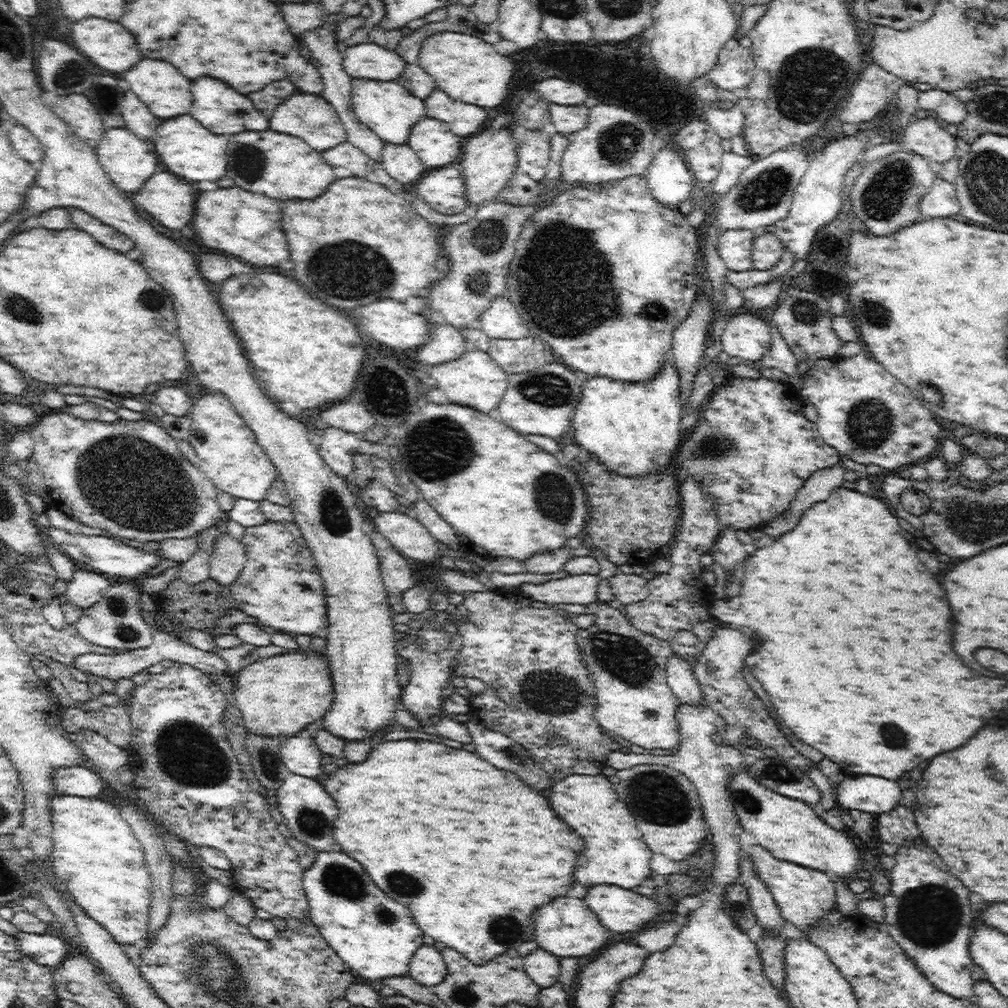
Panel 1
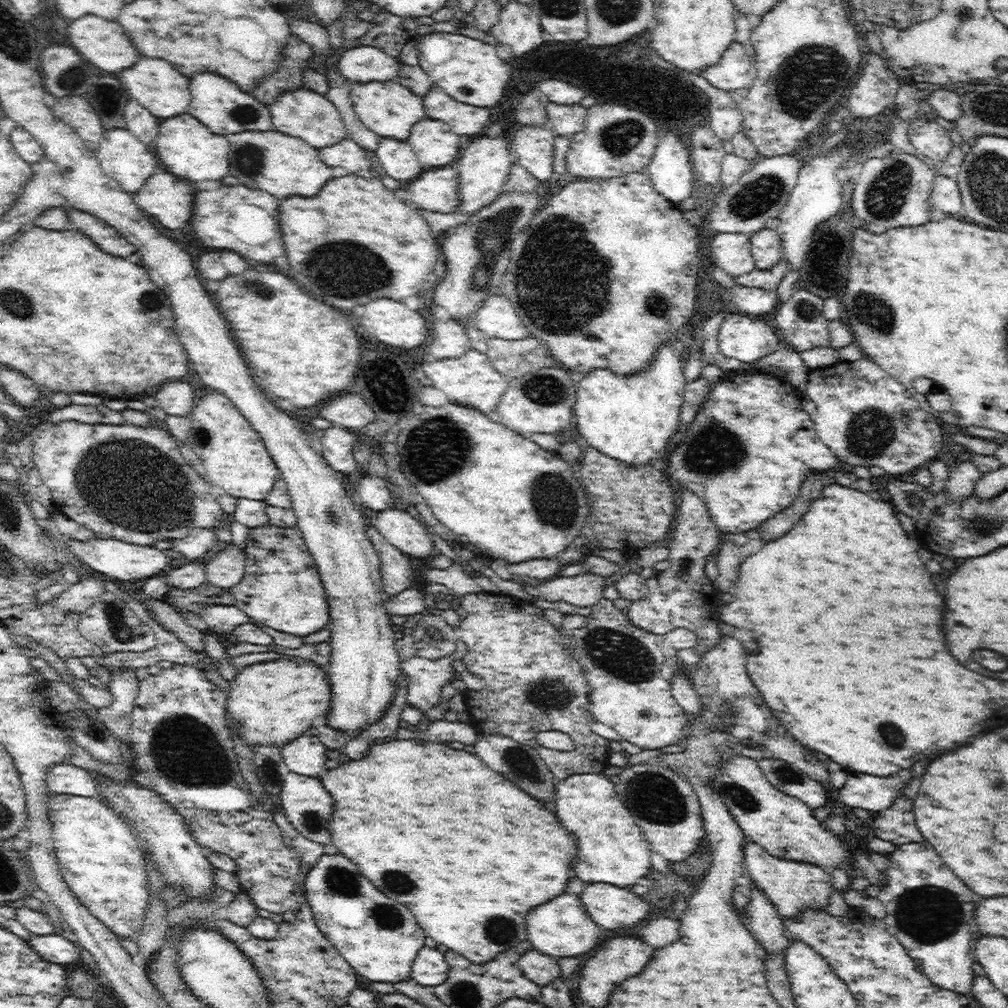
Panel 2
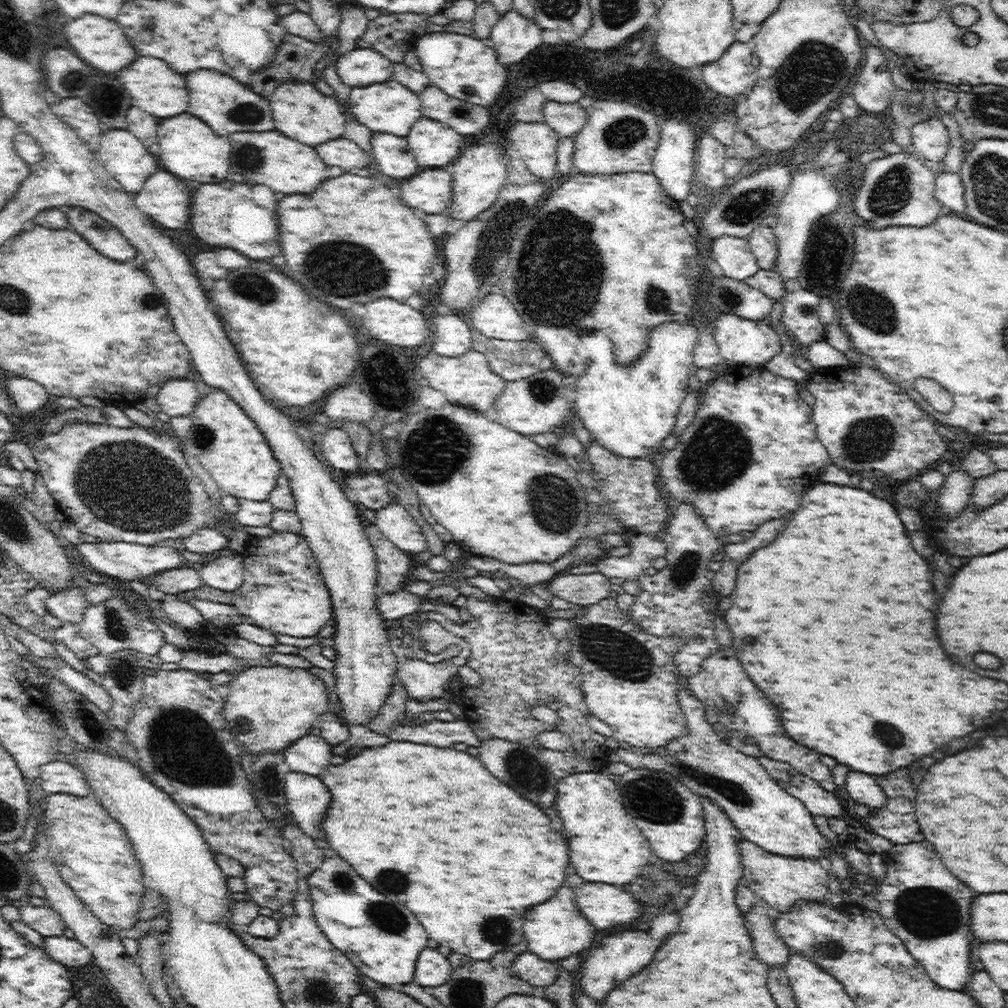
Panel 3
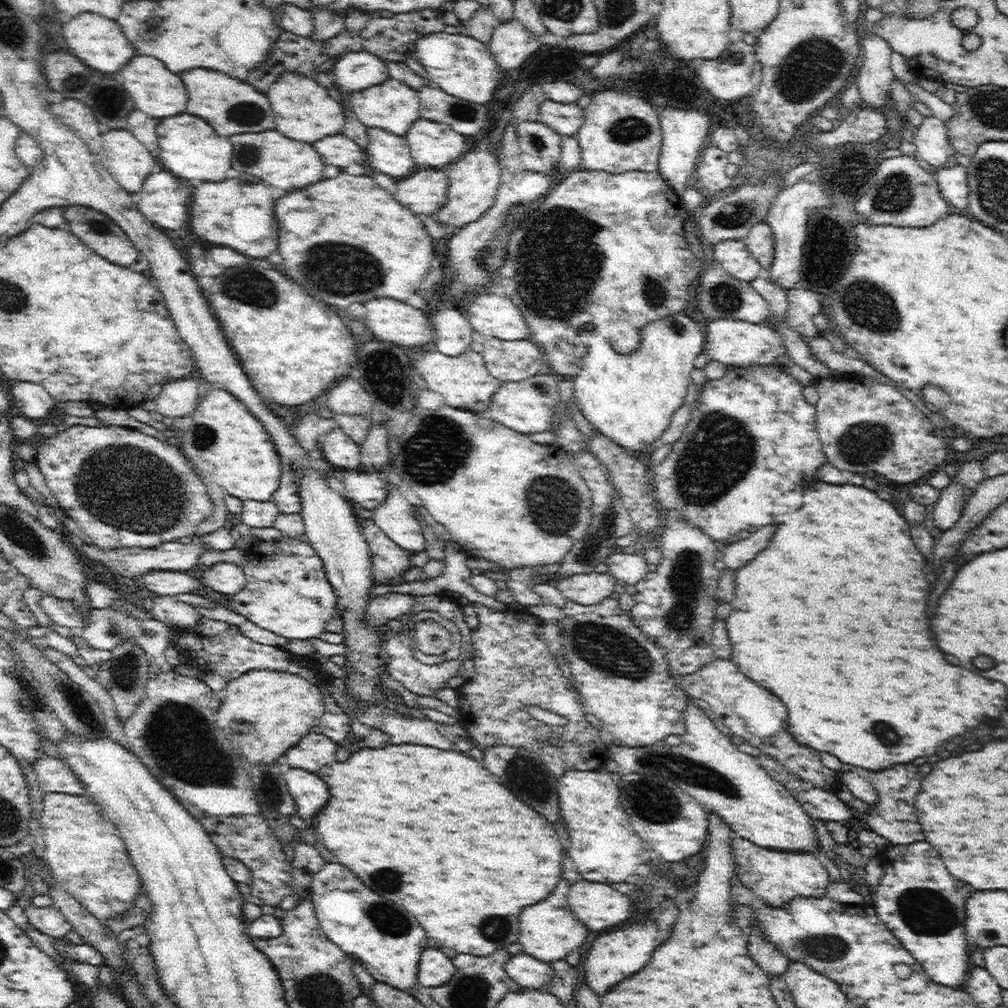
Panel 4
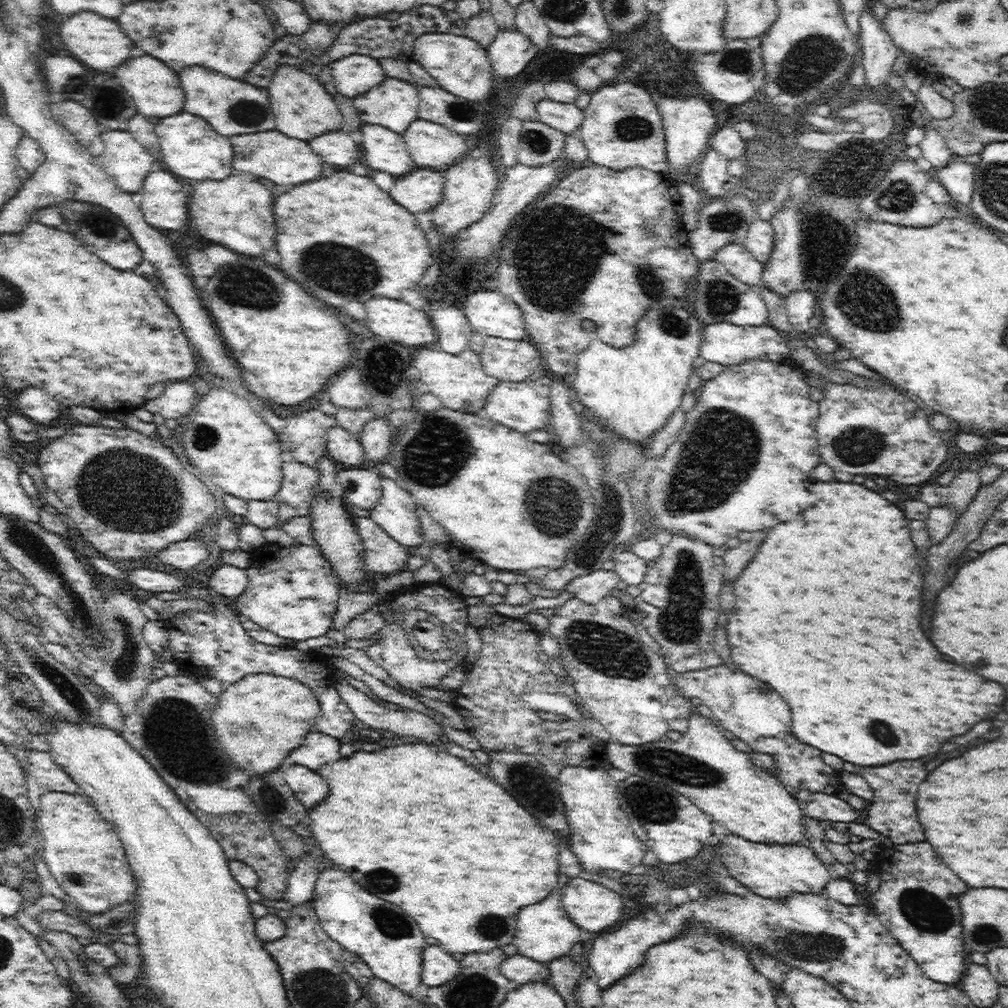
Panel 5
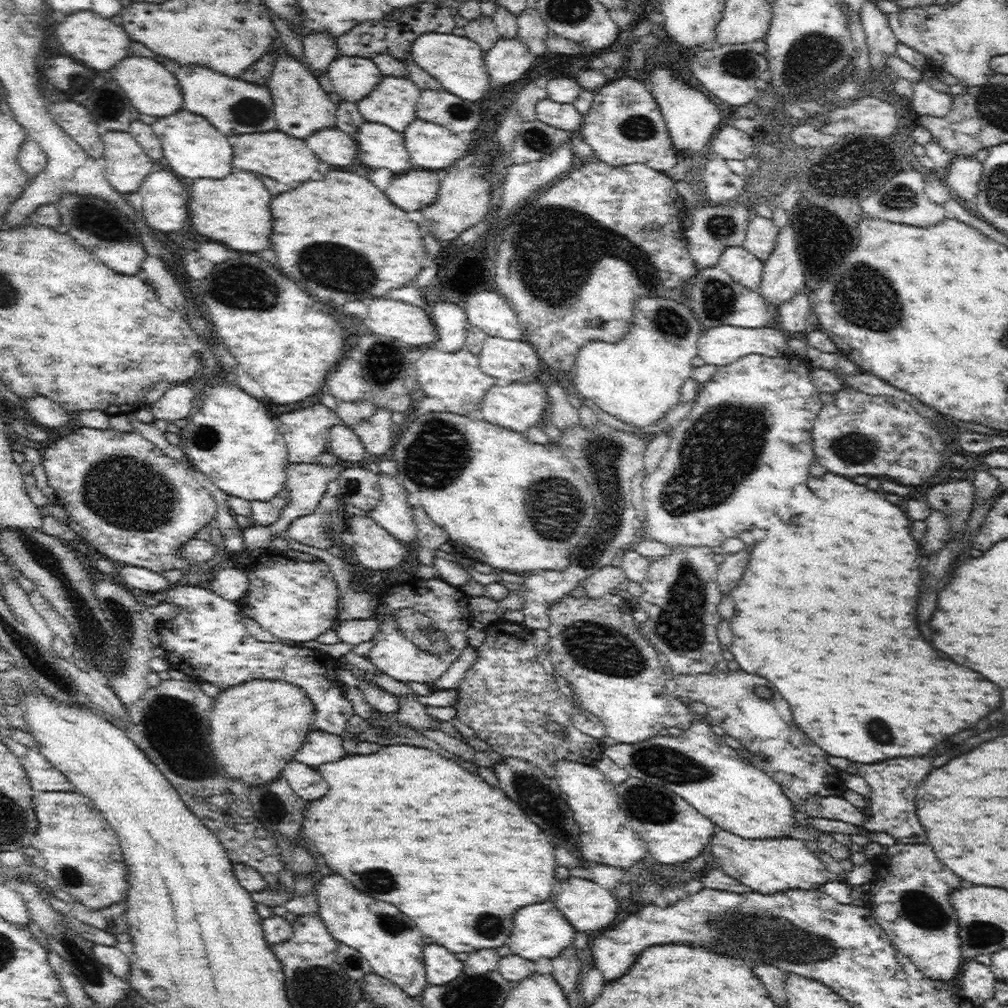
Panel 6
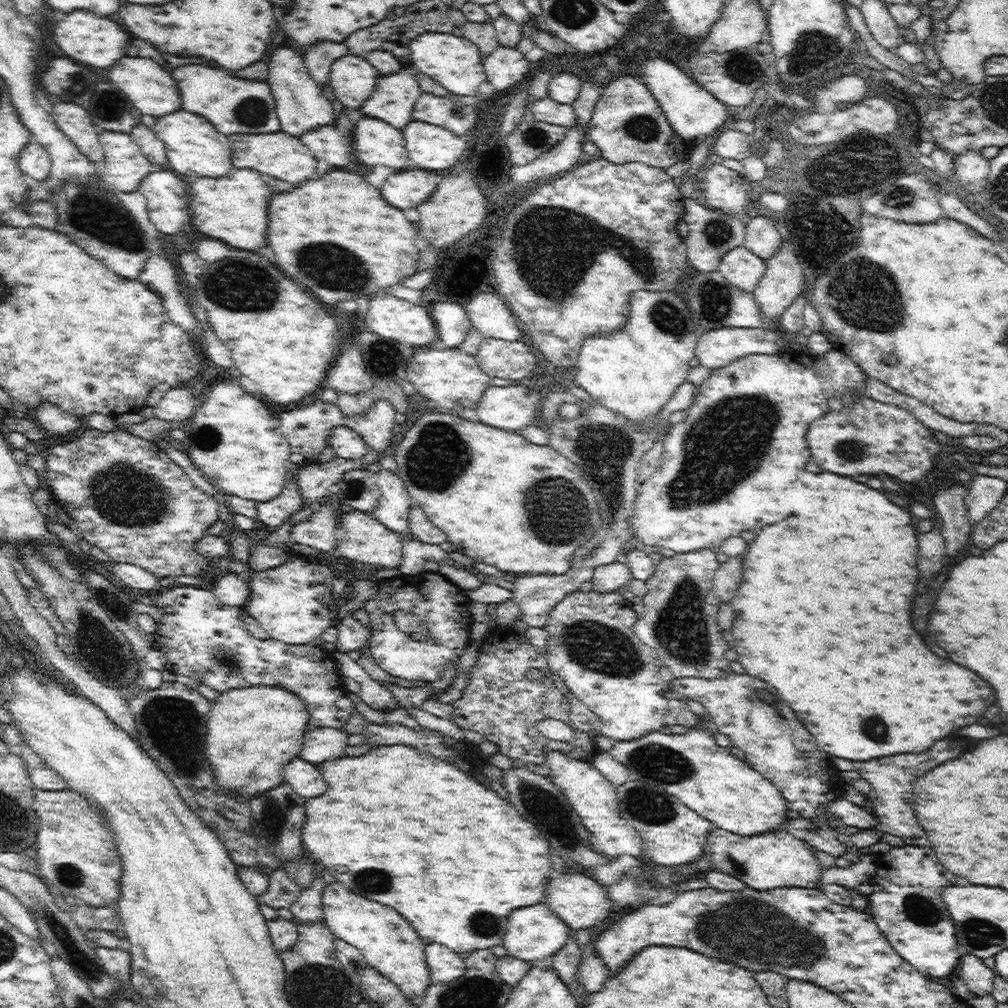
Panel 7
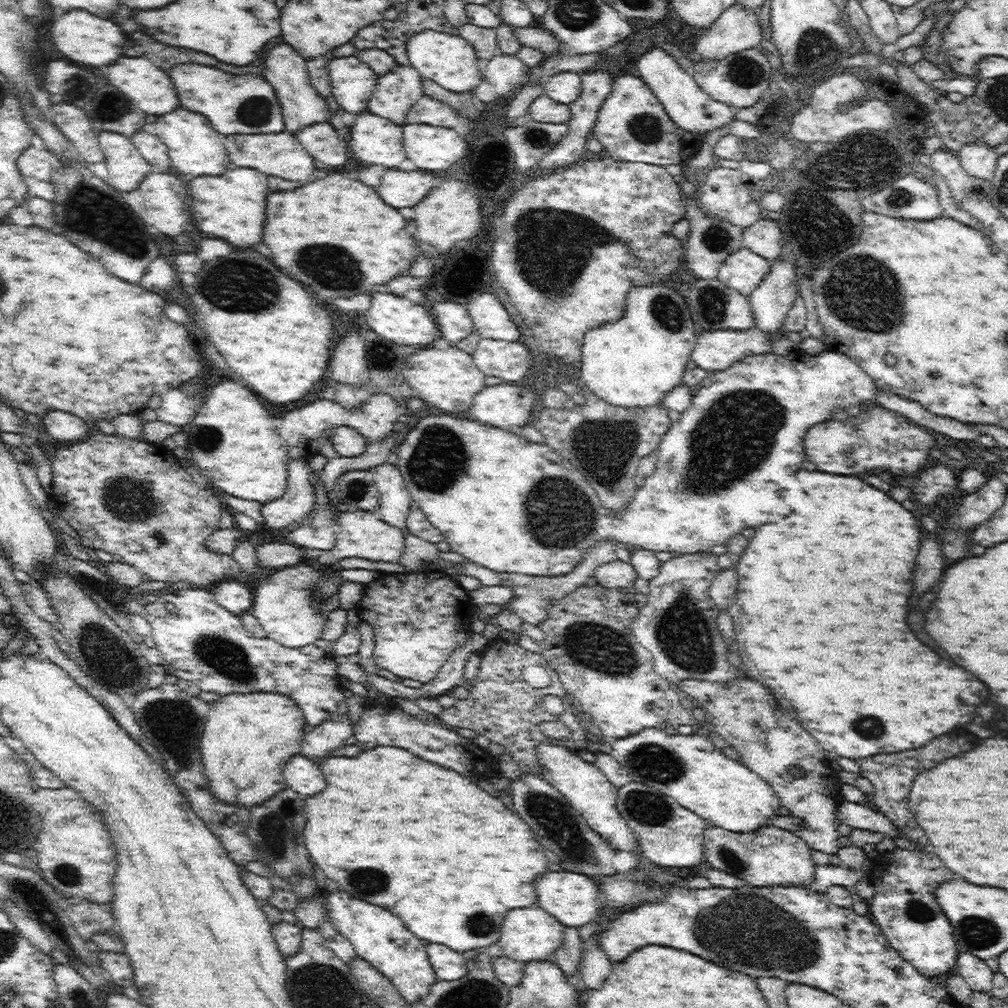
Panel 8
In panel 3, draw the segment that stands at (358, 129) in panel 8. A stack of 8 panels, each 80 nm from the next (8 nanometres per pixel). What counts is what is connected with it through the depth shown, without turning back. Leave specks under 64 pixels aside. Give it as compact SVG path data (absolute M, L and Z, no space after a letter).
M372 133L371 158L382 174L392 178L408 178L418 172L417 160L407 137L390 133Z

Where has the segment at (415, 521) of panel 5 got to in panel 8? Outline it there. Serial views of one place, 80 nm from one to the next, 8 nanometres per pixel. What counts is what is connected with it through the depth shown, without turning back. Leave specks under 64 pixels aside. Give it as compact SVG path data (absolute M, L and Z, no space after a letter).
M392 464L376 466L374 483L378 488L379 506L376 513L380 520L400 529L406 528L413 500L405 486L401 471Z

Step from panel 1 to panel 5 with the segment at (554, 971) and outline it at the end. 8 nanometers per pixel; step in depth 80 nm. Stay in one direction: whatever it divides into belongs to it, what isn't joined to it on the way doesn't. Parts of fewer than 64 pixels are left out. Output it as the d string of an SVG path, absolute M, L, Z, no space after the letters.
M514 954L514 956L507 957L500 968L502 974L512 981L520 984L546 982L548 980L547 970L540 962L524 957L522 954Z

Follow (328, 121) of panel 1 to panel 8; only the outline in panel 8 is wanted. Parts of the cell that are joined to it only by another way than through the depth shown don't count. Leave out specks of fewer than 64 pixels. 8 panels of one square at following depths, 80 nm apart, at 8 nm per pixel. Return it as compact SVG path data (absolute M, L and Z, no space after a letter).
M281 39L273 42L264 55L265 62L263 67L263 76L271 84L274 94L278 97L282 118L284 119L284 130L295 134L306 125L316 124L328 121L331 112L323 96L317 93L312 86L306 59L288 43Z

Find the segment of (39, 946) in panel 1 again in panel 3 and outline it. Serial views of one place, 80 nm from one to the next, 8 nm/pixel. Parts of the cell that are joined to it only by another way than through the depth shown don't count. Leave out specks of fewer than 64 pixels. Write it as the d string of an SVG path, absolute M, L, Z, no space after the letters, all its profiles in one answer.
M66 936L46 937L42 948L57 962L66 967L83 967L93 962L92 952L75 938Z

